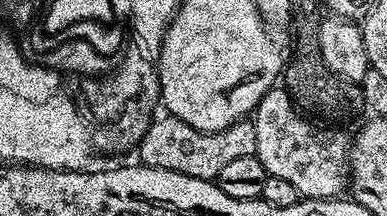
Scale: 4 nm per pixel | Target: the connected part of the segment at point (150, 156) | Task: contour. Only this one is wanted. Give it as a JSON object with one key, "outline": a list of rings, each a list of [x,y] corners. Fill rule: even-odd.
{"outline":[[[163,114],[163,119],[150,123],[146,132],[141,132],[137,140],[137,162],[152,169],[168,169],[172,173],[184,173],[197,179],[217,180],[220,169],[224,165],[236,161],[240,157],[256,155],[256,129],[249,118],[233,123],[228,129],[220,129],[216,133],[208,133],[200,129],[192,129],[188,121],[180,121],[174,115]]]}

